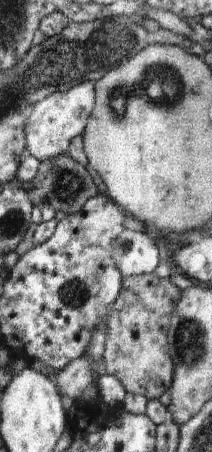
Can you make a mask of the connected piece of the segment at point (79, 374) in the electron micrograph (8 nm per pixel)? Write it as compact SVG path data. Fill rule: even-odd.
M88 355L73 360L58 373L54 382L59 394L68 396L73 402L79 401L78 397L88 385L96 384L97 378L106 374L103 359L98 359L93 364Z

